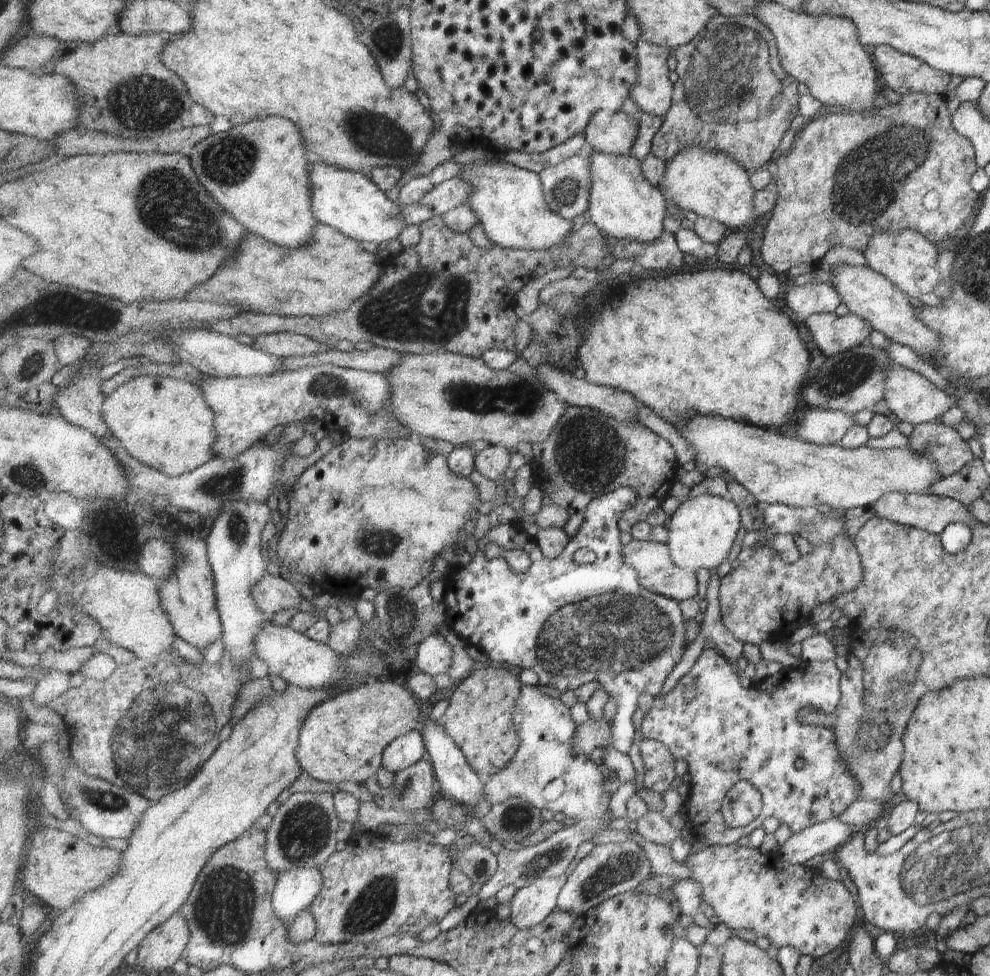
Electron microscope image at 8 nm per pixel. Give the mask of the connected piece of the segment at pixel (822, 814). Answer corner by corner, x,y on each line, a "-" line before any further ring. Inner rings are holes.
705,646
690,671
673,690
657,698
654,708
644,716
642,735
644,739
665,744
675,760
684,760
688,765
691,775
688,785
690,795
682,806
688,811
686,823
690,826
692,837
703,836
708,845
736,845
737,839
747,837
755,828
761,827
762,820
767,817
776,819
779,825
787,826
793,835
813,824
836,818
843,810
847,810
847,806
857,801
859,784
839,758
833,732
822,726
801,726
797,722
797,714
803,706
817,708
827,715
835,710
840,698
840,676
841,672
832,661
811,661
805,664
800,660
796,667
782,668
777,674
760,680
759,690
753,690
753,686
745,690
729,662
713,652
711,646
-
687,686
693,692
691,699
683,698
-
743,781
749,781
762,796
762,808
759,816
747,826
729,828
719,814
721,802
725,792
729,792
735,783

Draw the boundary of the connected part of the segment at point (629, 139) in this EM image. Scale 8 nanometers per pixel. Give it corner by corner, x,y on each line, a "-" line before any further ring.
595,112
584,136
597,152
609,156
631,156
639,140
639,122
625,112

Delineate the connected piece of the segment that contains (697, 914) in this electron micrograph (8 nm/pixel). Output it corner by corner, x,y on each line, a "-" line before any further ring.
679,879
671,888
667,888
665,892
671,892
677,899
680,914
689,916
693,923
700,927
710,925
708,919
699,910
701,902
701,886
697,886
697,882
691,882
691,879

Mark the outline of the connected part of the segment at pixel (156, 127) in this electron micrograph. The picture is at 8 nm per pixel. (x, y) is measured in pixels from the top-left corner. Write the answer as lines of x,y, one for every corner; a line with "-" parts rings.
117,31
94,43
61,41
57,52
45,64
42,72
61,75
74,82
78,89
78,100
81,101
78,104
78,111
81,113
79,126
92,131
114,137
151,139
195,127
211,128
211,117
215,114
205,106
197,104
197,101
193,102
183,80
163,62
163,52
166,51
169,41
169,36
165,34
131,36

